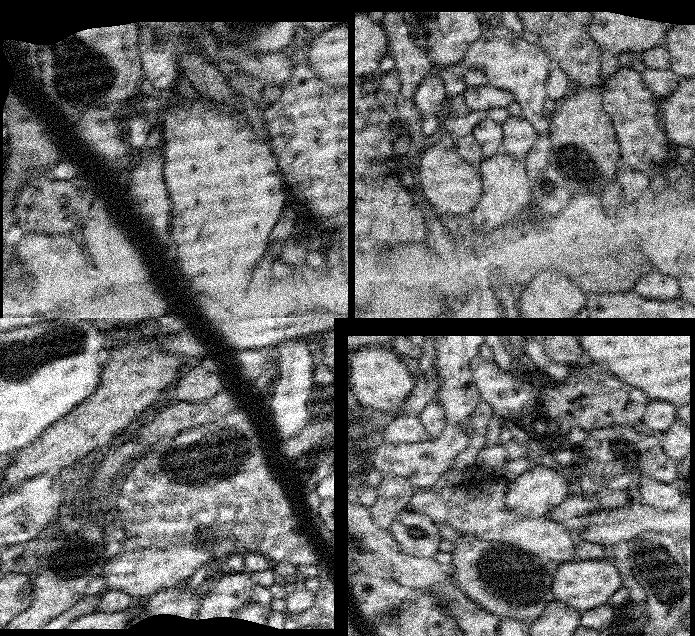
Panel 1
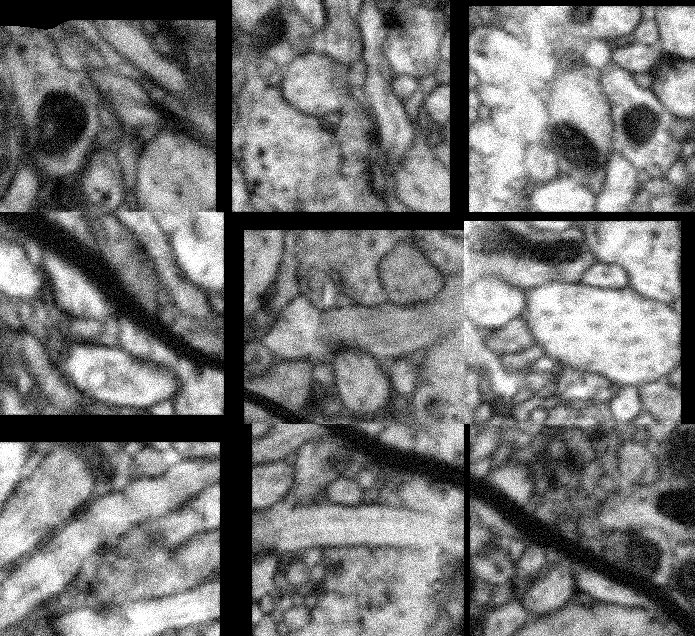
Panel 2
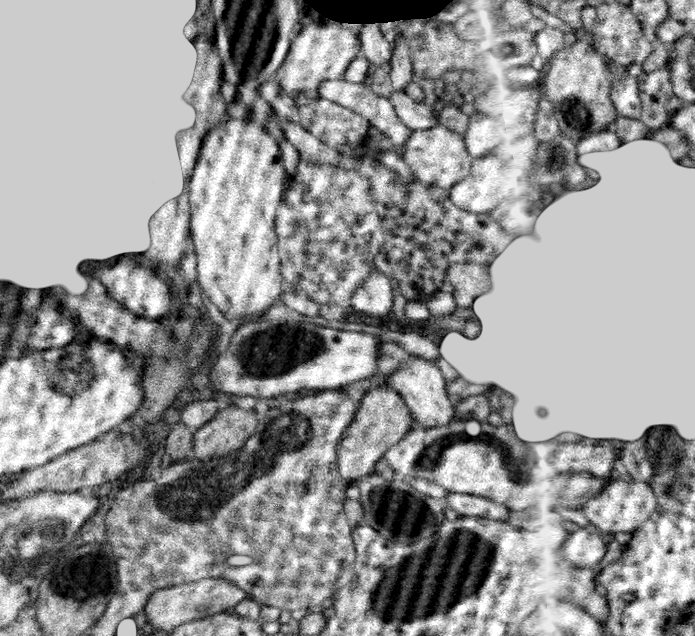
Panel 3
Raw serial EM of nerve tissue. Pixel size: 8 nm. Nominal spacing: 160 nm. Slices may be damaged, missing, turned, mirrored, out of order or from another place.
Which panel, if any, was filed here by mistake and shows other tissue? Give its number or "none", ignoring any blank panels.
none

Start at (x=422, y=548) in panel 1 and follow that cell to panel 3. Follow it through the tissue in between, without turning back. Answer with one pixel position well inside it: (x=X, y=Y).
(x=457, y=595)

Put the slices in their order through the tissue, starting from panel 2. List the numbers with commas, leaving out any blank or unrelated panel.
2, 1, 3

